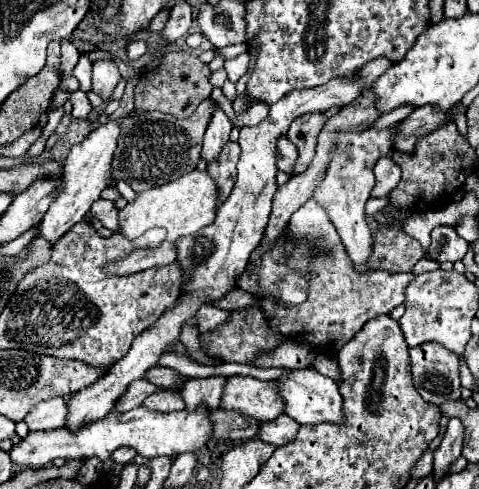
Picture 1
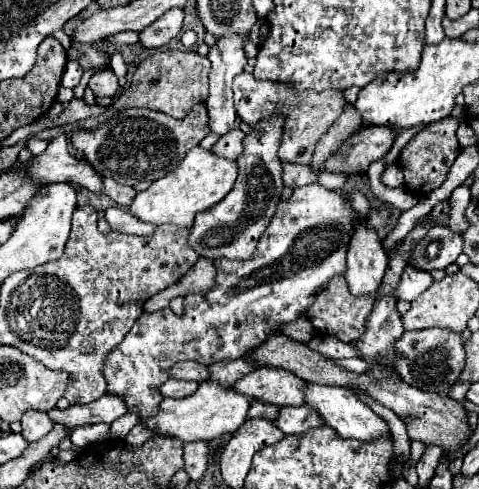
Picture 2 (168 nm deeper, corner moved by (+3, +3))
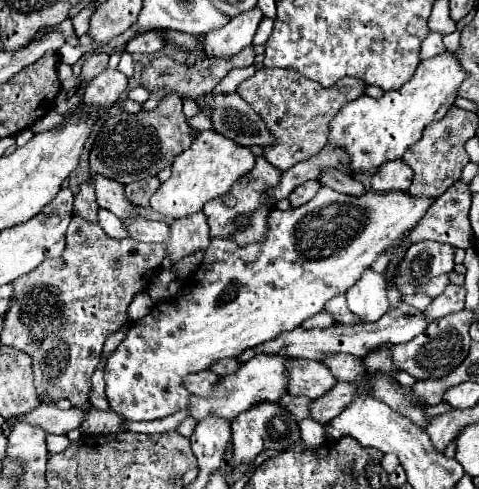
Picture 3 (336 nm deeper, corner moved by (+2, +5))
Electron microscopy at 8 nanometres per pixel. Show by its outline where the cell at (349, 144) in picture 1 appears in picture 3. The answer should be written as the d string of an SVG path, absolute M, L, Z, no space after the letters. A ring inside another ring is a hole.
M371 267L361 275L357 285L353 285L347 291L347 303L349 309L363 321L373 323L377 321L387 309L387 297L385 297L385 275L379 275Z

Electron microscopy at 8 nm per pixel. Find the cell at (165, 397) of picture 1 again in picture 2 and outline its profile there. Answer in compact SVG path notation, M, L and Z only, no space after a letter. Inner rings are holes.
M168 379L162 385L162 393L166 397L188 397L198 389L196 381L184 381L184 379Z

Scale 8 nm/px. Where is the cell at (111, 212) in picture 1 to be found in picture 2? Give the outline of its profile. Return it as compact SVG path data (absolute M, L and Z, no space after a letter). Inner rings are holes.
M110 207L106 209L106 221L110 223L110 227L114 231L120 233L128 233L128 235L140 235L140 237L148 237L156 231L156 225L152 223L144 223L138 217L130 215L126 209L122 207Z

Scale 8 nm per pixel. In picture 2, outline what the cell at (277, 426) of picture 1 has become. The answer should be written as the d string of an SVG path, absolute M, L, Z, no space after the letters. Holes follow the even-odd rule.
M310 405L282 407L280 417L276 419L276 425L286 435L296 435L296 433L304 433L310 427L322 427L324 419Z

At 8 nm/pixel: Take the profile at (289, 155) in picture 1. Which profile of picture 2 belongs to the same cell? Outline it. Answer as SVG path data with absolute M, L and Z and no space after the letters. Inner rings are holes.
M282 165L284 167L284 185L298 189L318 181L318 175L306 165Z

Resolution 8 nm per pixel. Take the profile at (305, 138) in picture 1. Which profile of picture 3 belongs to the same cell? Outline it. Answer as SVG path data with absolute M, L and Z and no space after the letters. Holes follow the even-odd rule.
M259 69L237 87L237 93L257 111L257 115L261 115L275 139L273 145L263 147L263 157L281 171L287 171L325 147L329 141L329 119L333 119L345 103L363 95L363 87L365 83L355 77L345 77L333 87L321 87L293 69Z

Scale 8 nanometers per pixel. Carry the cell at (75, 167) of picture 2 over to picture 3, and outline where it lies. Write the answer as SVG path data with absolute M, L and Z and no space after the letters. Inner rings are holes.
M93 175L91 181L95 185L97 203L99 203L101 209L107 209L121 219L125 219L129 215L137 215L137 209L125 199L121 183L117 183L113 179L107 179L103 175Z

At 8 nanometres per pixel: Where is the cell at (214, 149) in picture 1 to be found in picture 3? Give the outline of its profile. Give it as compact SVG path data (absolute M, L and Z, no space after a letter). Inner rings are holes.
M253 7L251 11L233 17L225 27L205 35L203 41L205 51L211 57L221 57L221 59L231 59L233 55L241 53L241 49L251 45L261 17L263 15L259 7Z

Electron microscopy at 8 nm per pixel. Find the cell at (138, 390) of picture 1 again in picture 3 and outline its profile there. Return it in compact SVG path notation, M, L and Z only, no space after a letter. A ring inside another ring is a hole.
M39 405L37 409L33 409L31 413L19 417L19 419L11 419L9 423L13 425L15 421L27 421L33 425L39 425L41 429L45 429L47 433L55 433L55 435L67 435L71 429L79 429L79 425L83 423L83 419L87 417L87 409L79 409L79 407L71 407L67 411L59 409L57 405Z

